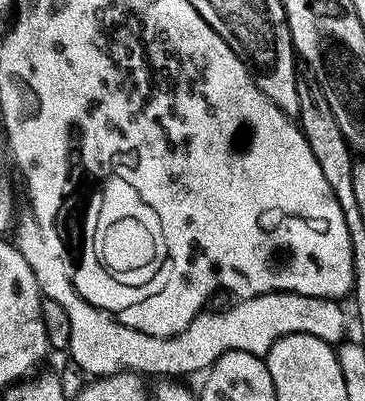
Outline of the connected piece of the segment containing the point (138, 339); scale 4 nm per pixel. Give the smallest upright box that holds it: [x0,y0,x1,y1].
[17,212,346,380]

